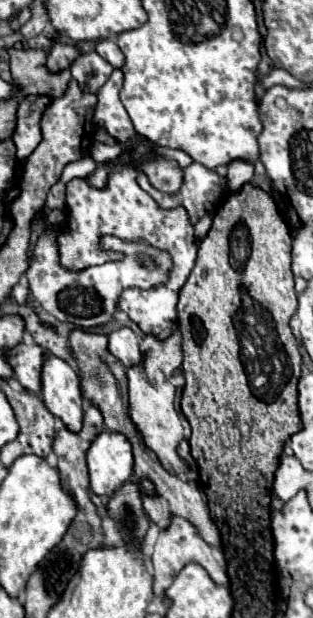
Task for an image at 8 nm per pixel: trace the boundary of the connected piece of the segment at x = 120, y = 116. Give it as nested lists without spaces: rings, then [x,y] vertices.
[[[115,69],[109,81],[97,93],[93,119],[99,127],[103,127],[117,141],[129,141],[131,137],[137,137],[137,131],[133,129],[133,123],[129,121],[129,115],[125,113],[125,107],[119,99],[121,85],[123,85],[123,73]]]

